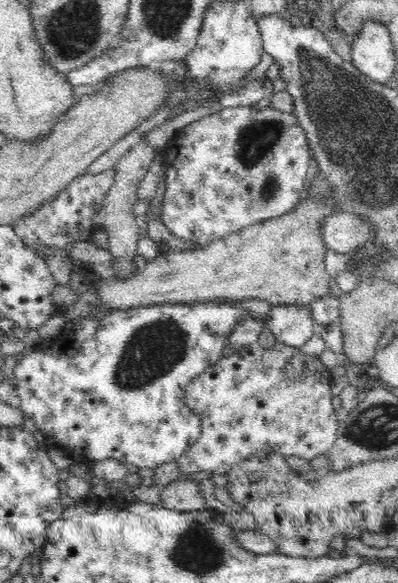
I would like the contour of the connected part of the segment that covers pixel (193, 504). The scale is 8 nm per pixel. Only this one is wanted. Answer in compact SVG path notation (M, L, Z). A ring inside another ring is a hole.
M177 479L168 484L162 489L160 506L181 512L205 509L205 496L201 494L199 481Z

